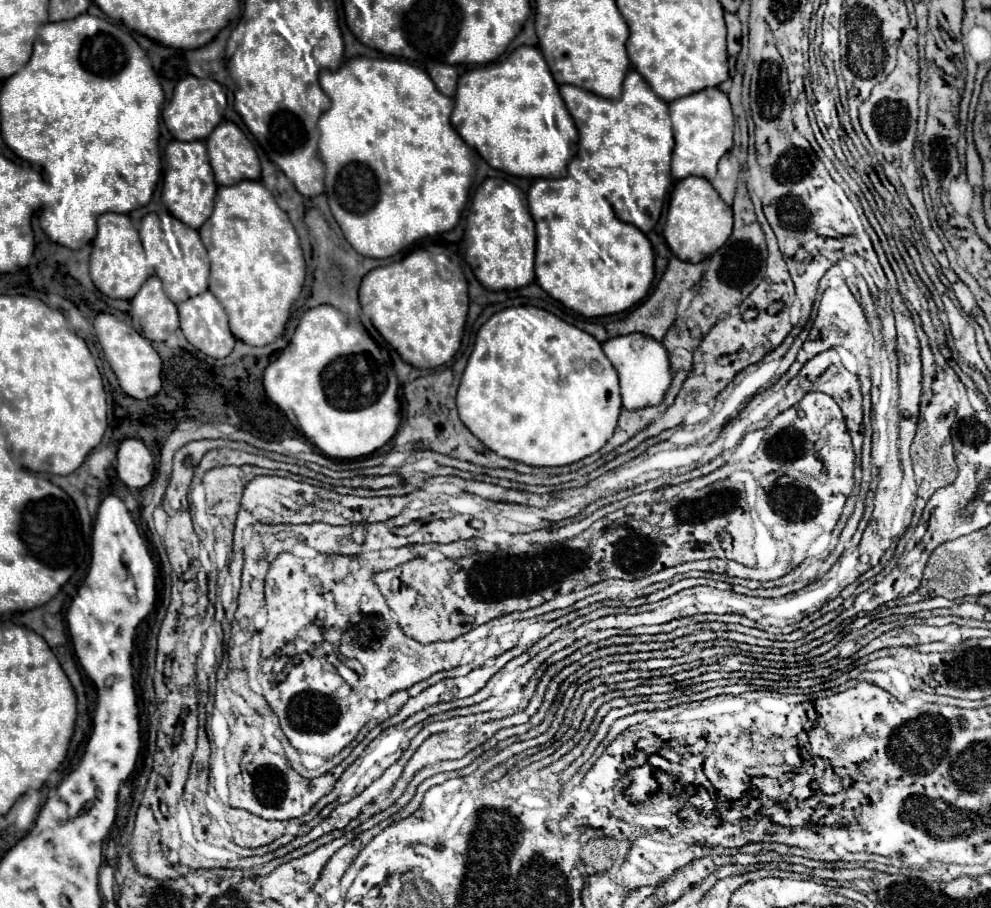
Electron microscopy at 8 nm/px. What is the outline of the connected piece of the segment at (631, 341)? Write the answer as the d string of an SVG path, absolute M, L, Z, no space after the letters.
M632 333L628 337L614 337L612 341L602 343L602 349L620 375L622 405L626 409L640 409L662 401L672 377L670 377L668 353L658 341L652 341L652 337L644 337L642 333Z

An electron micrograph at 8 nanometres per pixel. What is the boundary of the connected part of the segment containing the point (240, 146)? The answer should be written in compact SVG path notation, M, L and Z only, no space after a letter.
M222 121L206 139L206 149L218 185L260 179L260 161L254 145L236 123Z

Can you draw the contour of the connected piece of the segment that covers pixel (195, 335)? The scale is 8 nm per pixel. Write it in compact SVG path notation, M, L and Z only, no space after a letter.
M206 291L178 305L184 337L202 353L224 359L232 353L236 339L228 329L228 317L216 297Z

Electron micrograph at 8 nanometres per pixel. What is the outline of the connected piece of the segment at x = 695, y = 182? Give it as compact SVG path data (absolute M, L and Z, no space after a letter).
M702 177L680 179L673 187L668 203L664 239L672 253L688 263L700 263L710 253L720 249L732 233L732 209L720 199L716 189Z

